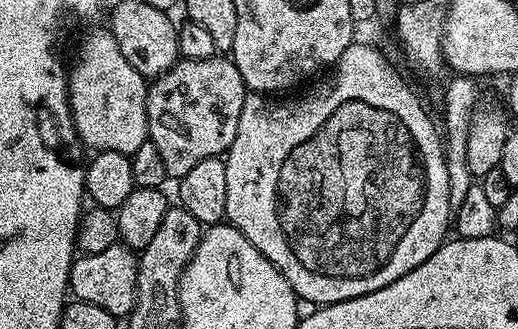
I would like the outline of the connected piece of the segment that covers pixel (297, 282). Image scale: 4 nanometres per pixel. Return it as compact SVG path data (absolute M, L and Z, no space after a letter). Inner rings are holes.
M354 41L328 74L323 76L325 79L321 83L313 82L313 87L297 99L273 97L268 93L245 94L242 117L238 117L238 133L234 133L234 141L224 159L227 222L241 231L246 241L250 241L250 245L254 245L262 257L266 257L280 270L299 298L314 301L317 305L362 297L390 285L390 281L398 281L398 277L422 265L422 261L426 261L426 257L433 255L440 244L449 238L448 222L454 215L454 208L450 205L450 181L446 173L441 132L437 124L436 127L432 124L427 109L408 88L407 81L388 64L387 57L368 43Z

